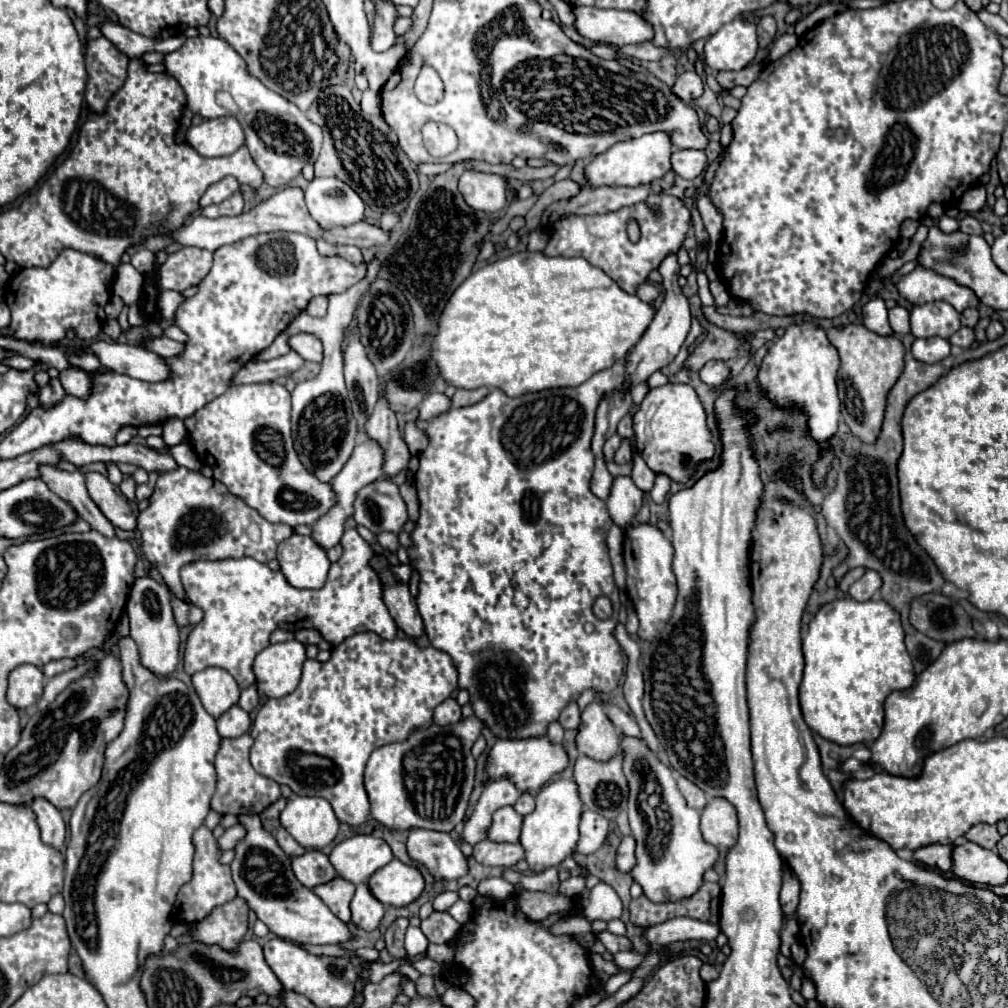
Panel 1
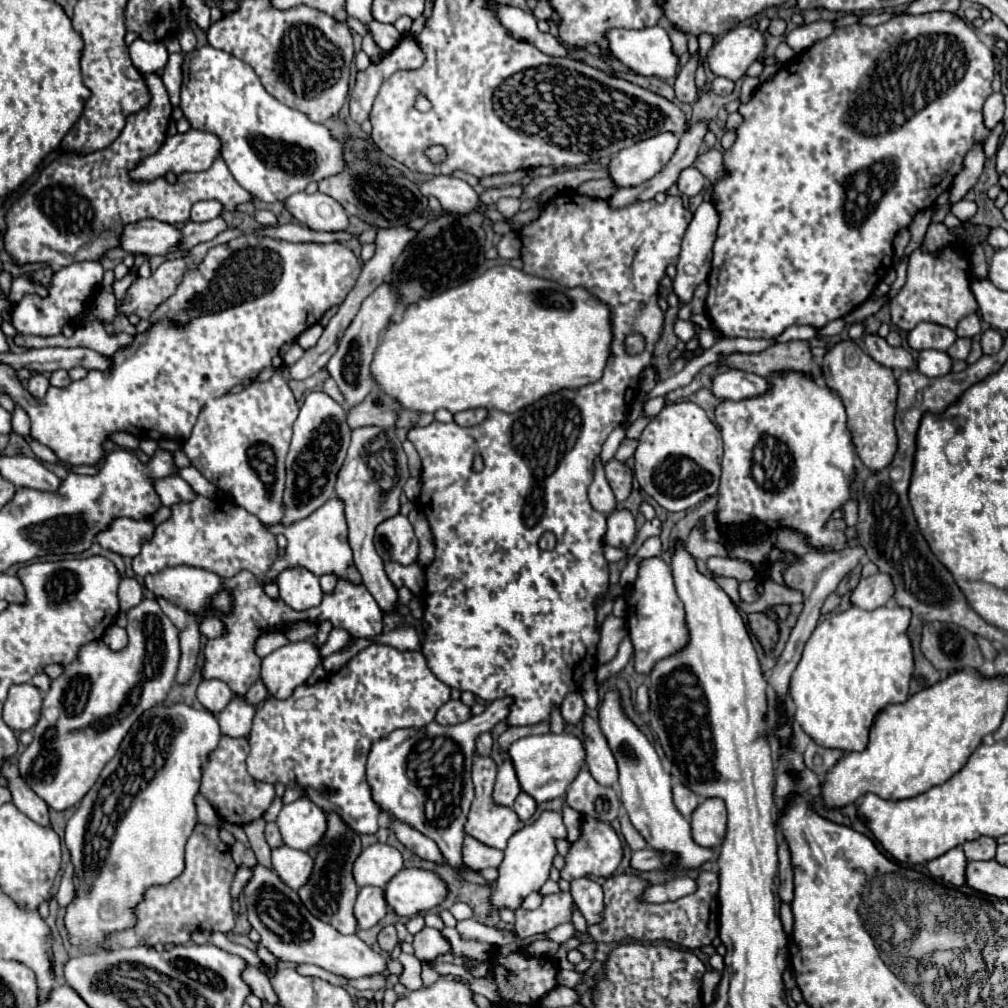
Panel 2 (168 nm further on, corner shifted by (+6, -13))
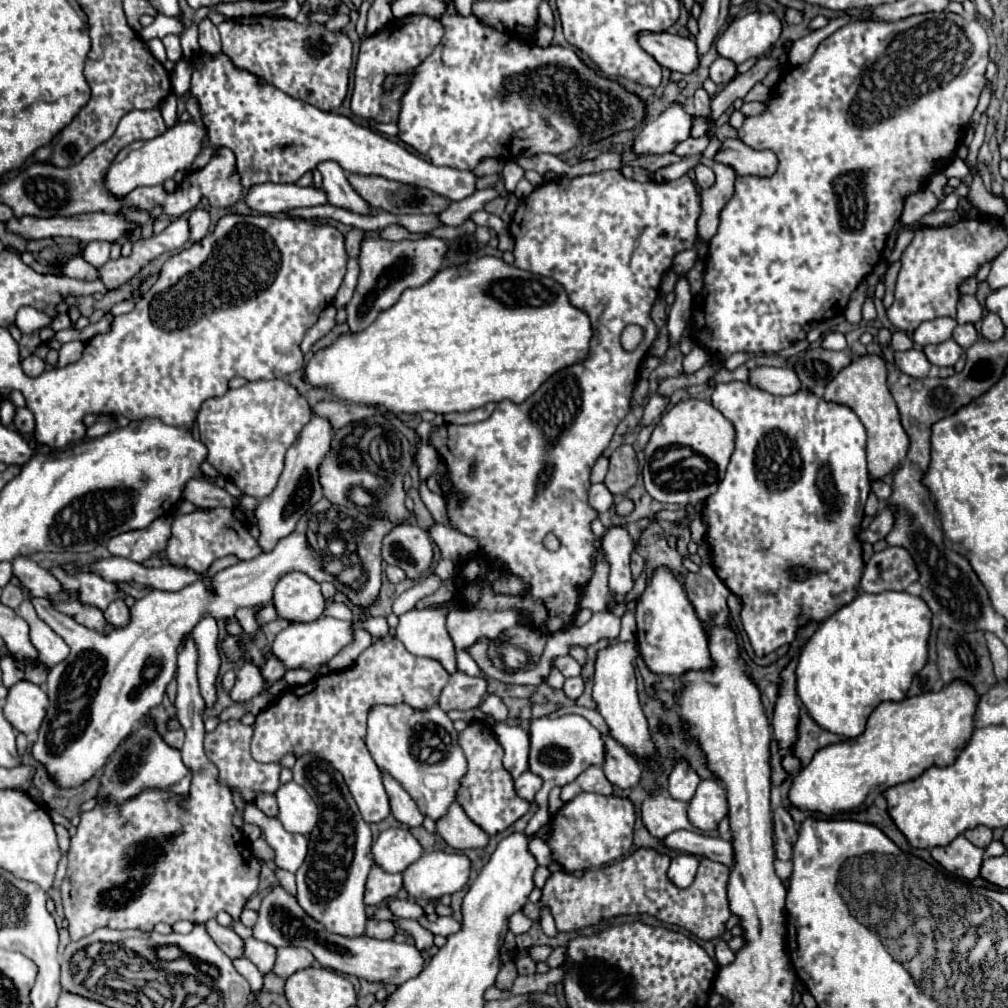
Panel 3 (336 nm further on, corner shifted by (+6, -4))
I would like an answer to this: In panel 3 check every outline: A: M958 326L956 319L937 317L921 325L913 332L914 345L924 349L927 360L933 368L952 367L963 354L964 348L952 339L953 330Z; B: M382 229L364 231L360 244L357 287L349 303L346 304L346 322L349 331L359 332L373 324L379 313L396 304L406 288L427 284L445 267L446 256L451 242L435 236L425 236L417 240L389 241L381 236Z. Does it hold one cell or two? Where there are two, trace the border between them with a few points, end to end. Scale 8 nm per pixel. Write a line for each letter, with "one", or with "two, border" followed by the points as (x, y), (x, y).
A: two, border (951, 339), (940, 343), (931, 343), (923, 348)
B: one

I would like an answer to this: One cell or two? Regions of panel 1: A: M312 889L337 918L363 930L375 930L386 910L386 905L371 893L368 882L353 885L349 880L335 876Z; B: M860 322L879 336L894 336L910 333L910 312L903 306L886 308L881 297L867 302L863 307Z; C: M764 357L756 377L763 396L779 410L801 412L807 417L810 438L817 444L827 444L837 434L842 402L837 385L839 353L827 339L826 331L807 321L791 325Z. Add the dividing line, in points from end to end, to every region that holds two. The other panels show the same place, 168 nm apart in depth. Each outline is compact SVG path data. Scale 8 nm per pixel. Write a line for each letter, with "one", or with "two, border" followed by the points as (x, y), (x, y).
A: two, border (356, 885), (349, 902), (351, 923)
B: two, border (888, 310), (888, 324), (895, 334)
C: one

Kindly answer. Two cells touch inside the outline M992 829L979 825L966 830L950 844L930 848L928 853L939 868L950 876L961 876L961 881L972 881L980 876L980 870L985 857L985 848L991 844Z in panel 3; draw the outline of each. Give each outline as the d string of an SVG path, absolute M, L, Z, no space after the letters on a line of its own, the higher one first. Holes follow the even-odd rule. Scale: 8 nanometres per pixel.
M979 825L973 829L966 830L964 835L969 842L976 844L978 848L983 849L987 848L994 840L992 838L992 829L988 828L988 826Z
M959 835L950 844L930 848L929 855L939 868L944 869L950 876L961 876L961 881L972 881L980 876L980 870L985 857L985 849L978 848Z

